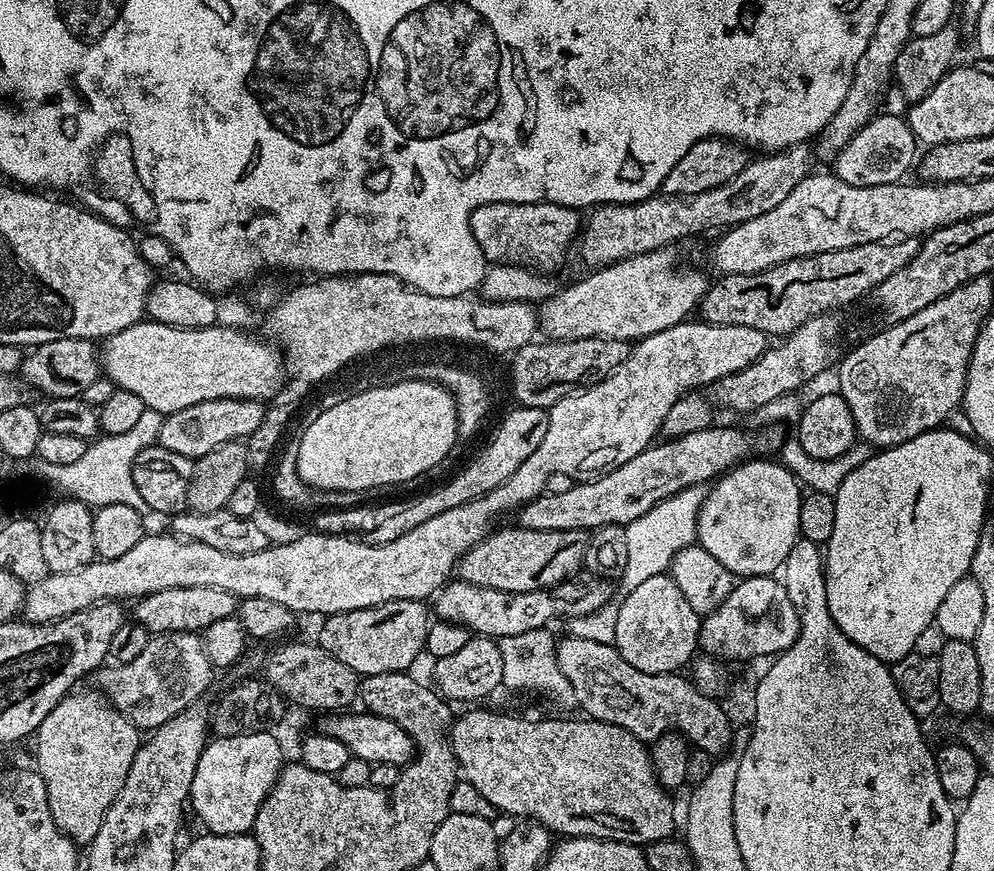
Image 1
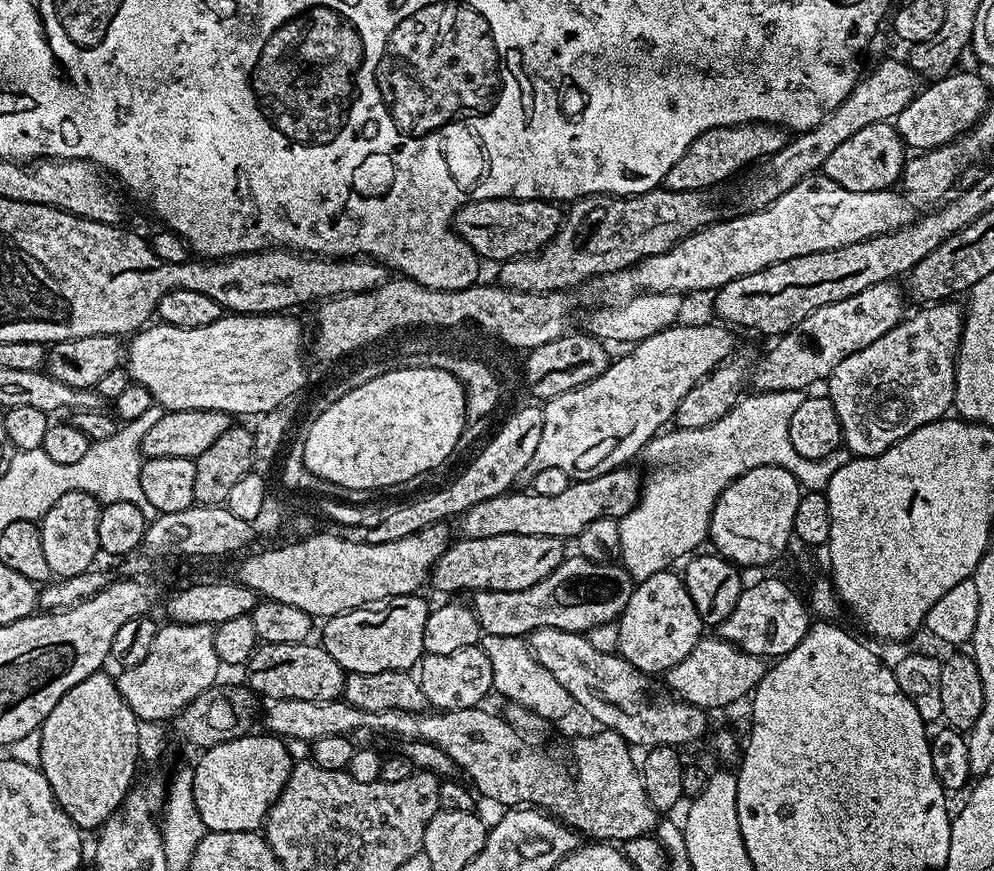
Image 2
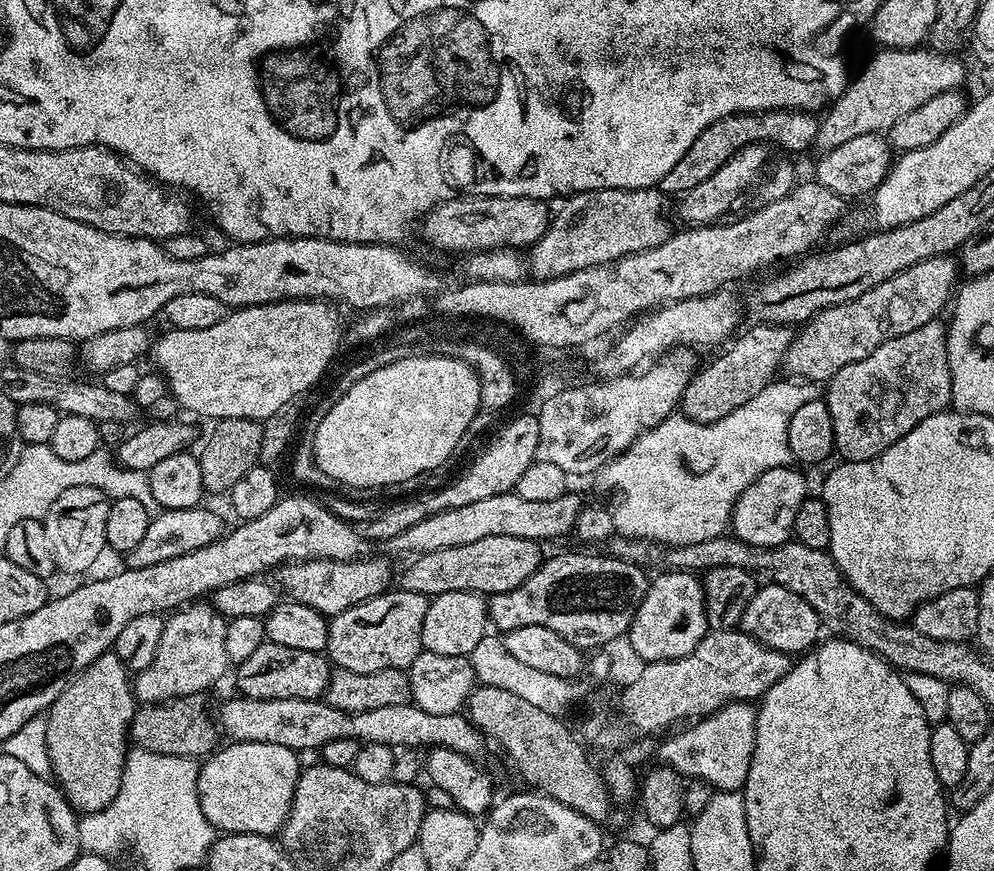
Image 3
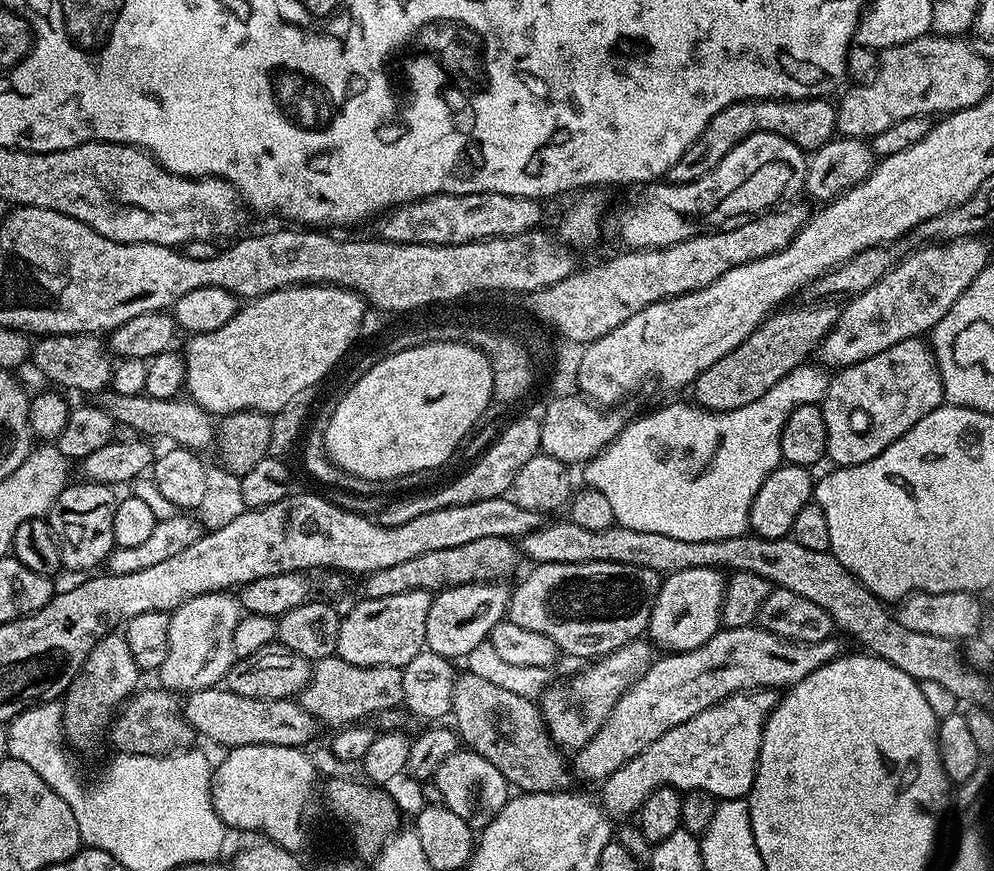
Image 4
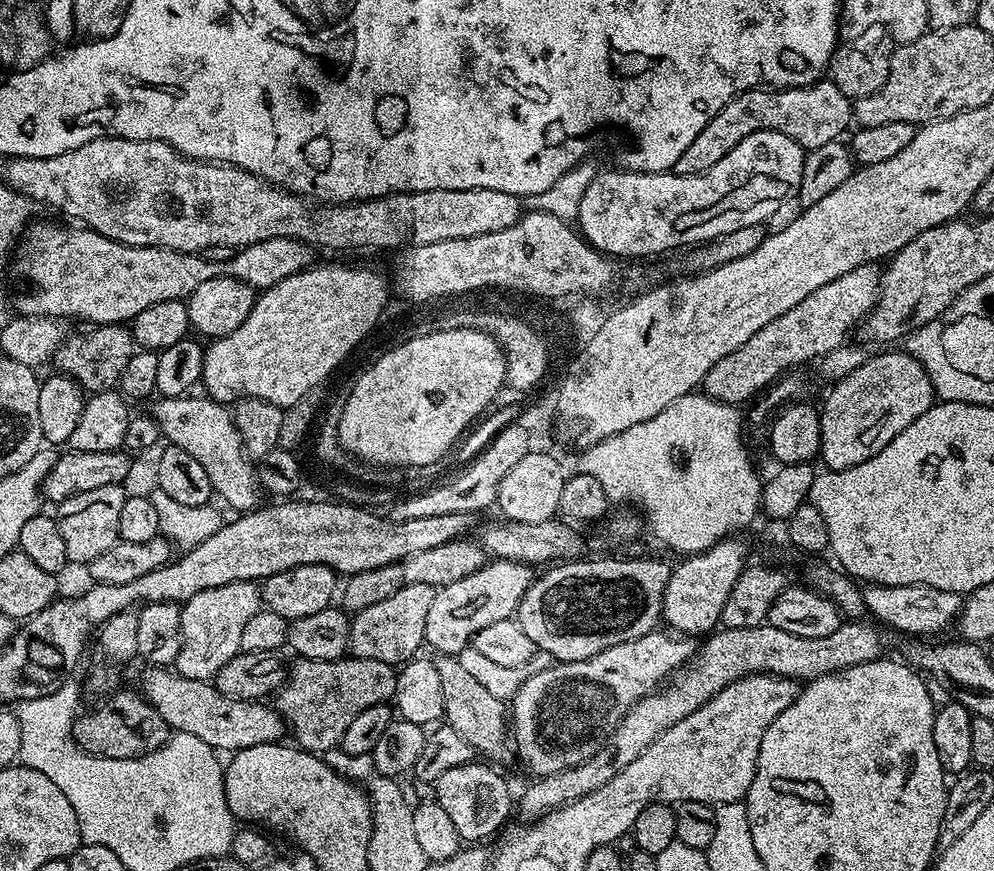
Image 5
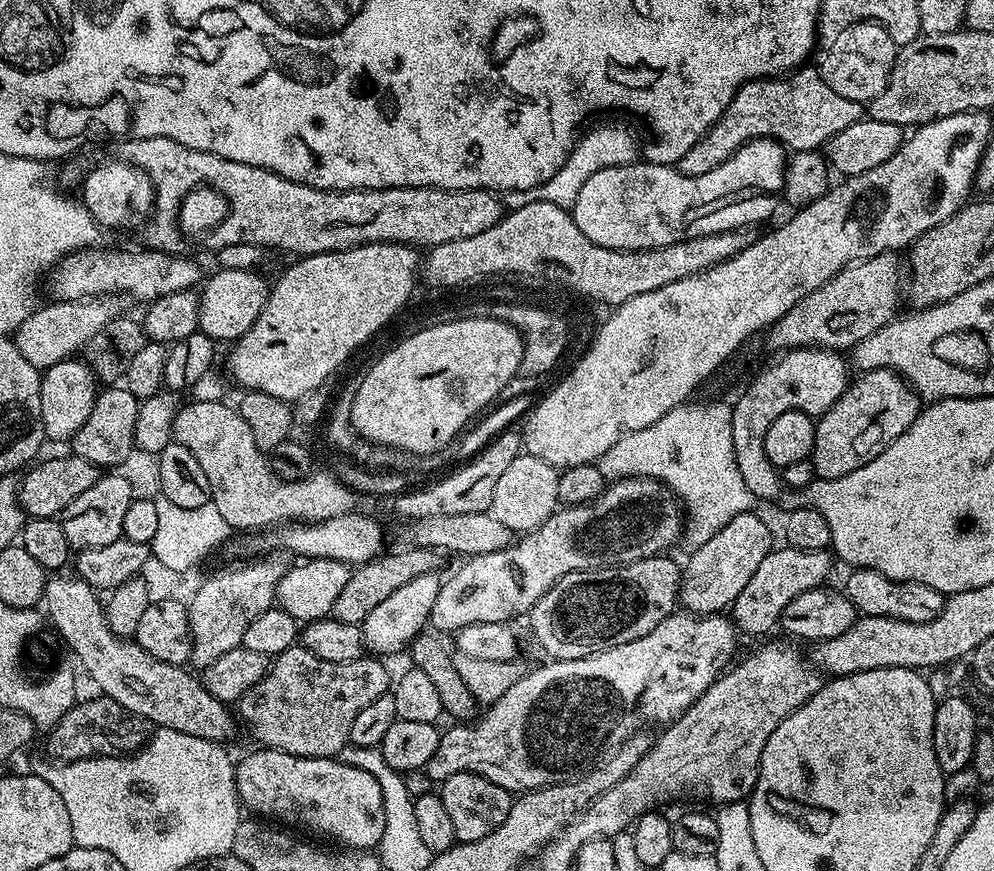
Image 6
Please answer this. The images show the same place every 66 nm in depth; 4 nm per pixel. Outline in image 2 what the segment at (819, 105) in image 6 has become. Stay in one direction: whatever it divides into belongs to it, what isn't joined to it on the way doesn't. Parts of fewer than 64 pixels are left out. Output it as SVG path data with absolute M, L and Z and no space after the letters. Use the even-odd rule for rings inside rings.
M738 124L735 128L711 128L694 138L686 154L682 154L682 158L678 158L674 166L670 166L663 187L669 192L702 192L715 189L715 184L730 179L735 172L743 173L749 166L778 154L778 150L782 150L782 146L786 146L789 139L789 133L778 124Z

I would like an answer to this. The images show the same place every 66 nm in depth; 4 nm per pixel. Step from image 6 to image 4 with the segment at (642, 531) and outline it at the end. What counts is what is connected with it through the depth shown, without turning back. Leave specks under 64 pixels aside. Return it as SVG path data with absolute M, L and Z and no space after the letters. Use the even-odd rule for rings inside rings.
M504 582L486 584L463 584L445 588L433 595L430 614L426 614L427 651L449 658L467 658L479 643L491 637L494 626L505 619L508 611L509 585Z

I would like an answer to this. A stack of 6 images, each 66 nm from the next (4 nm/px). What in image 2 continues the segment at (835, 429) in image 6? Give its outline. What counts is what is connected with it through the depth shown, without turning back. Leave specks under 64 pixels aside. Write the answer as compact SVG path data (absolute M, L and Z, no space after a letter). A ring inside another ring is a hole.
M932 302L921 307L924 308L921 312L916 312L913 316L911 313L907 318L901 320L898 326L894 326L894 330L882 334L882 338L878 338L878 342L870 342L870 346L866 346L866 350L858 350L858 354L850 354L850 358L842 358L842 362L838 362L838 366L834 366L834 370L828 375L826 395L832 401L834 410L838 414L843 447L845 449L848 447L852 451L849 453L853 457L882 454L887 448L894 446L902 438L906 438L906 434L910 434L935 420L945 419L949 415L950 409L953 407L952 399L956 389L956 351L960 349L960 339L964 333L964 320L966 317L965 309L961 305L959 308L958 305L952 303L956 302Z

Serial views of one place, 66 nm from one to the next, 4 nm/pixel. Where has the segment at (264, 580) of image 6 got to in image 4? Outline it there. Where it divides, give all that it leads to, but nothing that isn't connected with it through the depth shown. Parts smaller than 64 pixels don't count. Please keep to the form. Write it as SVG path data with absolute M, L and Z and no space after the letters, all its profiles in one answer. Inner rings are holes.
M231 591L202 594L175 608L170 613L166 662L158 670L159 687L177 694L217 687L238 659L234 654L234 626L238 626L241 615L239 599Z

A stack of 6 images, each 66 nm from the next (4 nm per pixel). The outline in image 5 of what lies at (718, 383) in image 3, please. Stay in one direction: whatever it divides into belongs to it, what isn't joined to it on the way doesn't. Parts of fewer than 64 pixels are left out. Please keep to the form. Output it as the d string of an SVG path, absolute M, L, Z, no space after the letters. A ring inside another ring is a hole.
M875 263L863 264L802 298L798 306L762 326L762 330L758 330L758 334L754 334L754 338L747 340L738 350L714 362L702 385L703 395L723 404L744 406L747 400L754 399L761 391L760 396L785 374L791 373L791 368L807 360L815 362L830 354L830 350L845 347L847 340L844 339L859 329L868 317L868 311L876 304L881 275L881 269Z

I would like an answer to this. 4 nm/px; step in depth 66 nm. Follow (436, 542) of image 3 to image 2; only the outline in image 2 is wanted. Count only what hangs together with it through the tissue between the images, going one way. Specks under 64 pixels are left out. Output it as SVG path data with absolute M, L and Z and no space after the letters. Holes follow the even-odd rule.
M625 466L610 470L593 480L569 482L566 490L561 490L559 494L516 491L509 490L501 496L486 498L486 502L478 502L461 512L458 517L459 535L469 540L494 538L494 534L535 534L538 538L567 541L580 536L582 530L586 530L586 526L598 518L619 518L634 510L642 495L642 476L632 466Z

